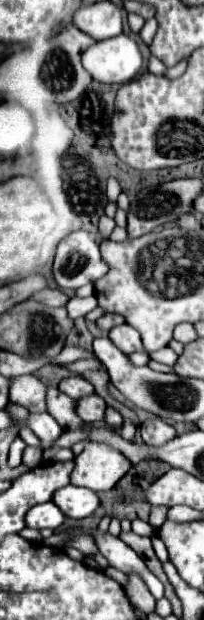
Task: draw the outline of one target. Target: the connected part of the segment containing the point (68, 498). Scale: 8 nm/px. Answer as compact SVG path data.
M66 485L64 489L58 489L52 501L70 519L84 519L92 515L100 503L96 493L84 487L74 487L74 485Z

